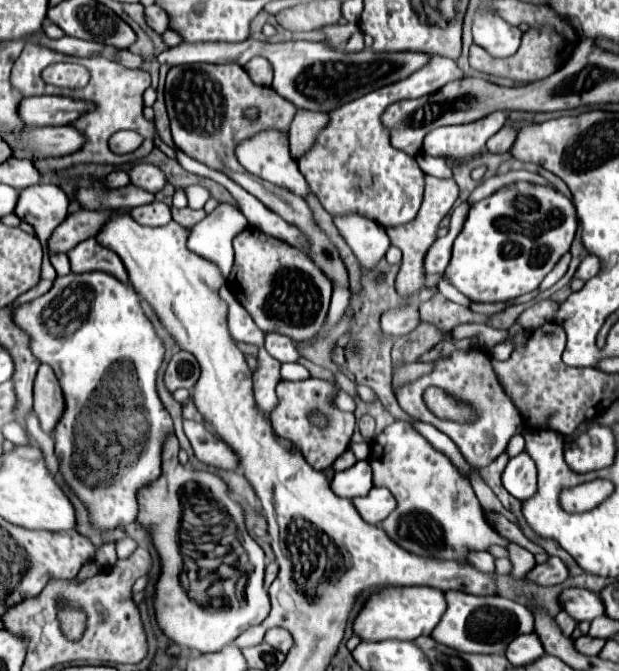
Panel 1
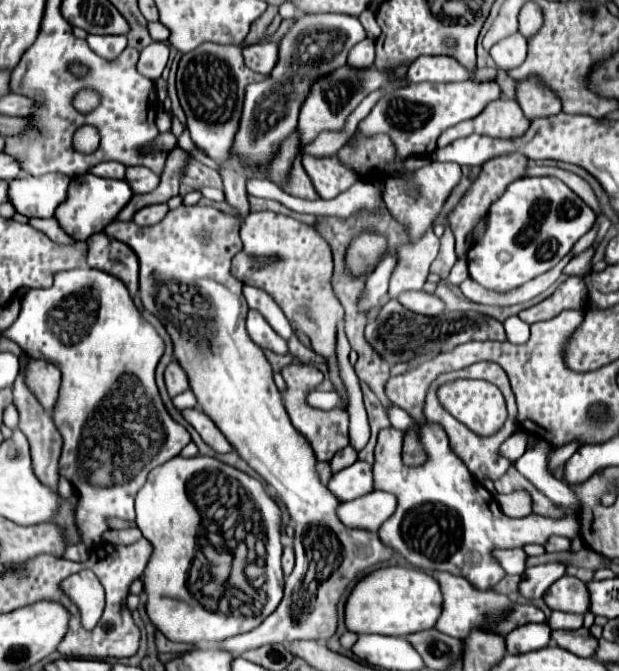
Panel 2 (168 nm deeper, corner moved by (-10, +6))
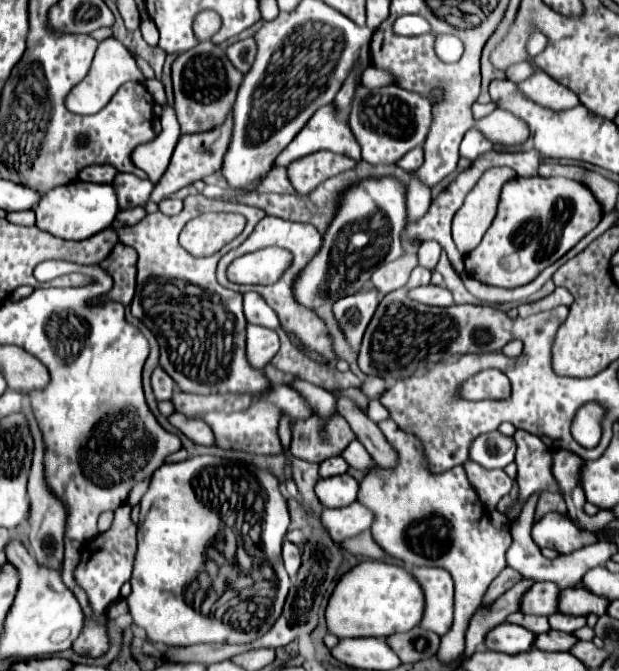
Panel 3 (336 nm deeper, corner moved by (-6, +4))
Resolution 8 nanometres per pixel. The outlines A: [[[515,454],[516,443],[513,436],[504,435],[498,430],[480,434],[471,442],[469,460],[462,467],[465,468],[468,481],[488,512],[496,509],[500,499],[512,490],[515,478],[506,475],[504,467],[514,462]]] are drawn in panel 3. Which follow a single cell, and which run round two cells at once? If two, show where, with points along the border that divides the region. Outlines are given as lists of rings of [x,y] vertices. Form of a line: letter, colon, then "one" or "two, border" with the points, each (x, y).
A: two, border (469, 460), (486, 468), (503, 470)

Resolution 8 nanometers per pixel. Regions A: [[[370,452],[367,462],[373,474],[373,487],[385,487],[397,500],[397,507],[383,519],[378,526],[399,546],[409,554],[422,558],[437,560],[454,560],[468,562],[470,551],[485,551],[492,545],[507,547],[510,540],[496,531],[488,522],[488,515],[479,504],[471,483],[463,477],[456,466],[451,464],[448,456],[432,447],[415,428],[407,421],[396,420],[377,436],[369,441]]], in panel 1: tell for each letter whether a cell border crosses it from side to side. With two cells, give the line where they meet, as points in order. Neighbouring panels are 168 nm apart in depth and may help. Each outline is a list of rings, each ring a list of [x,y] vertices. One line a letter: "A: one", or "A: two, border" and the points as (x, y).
A: one

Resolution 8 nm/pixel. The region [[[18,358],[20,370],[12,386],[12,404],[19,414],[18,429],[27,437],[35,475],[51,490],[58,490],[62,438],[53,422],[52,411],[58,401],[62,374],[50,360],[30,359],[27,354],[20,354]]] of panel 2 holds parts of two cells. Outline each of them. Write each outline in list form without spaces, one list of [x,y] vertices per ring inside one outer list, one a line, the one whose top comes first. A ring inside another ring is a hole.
[[[20,354],[18,358],[20,370],[12,386],[12,404],[17,408],[19,414],[18,429],[27,437],[35,475],[37,475],[37,478],[39,478],[42,483],[51,487],[51,490],[58,490],[58,478],[60,477],[59,460],[62,453],[61,434],[59,434],[59,430],[53,422],[52,414],[49,414],[47,410],[43,409],[43,406],[41,406],[35,394],[31,389],[28,389],[26,369],[30,358],[27,354]]]
[[[30,359],[26,369],[28,389],[49,414],[58,401],[61,382],[61,371],[50,360]]]

